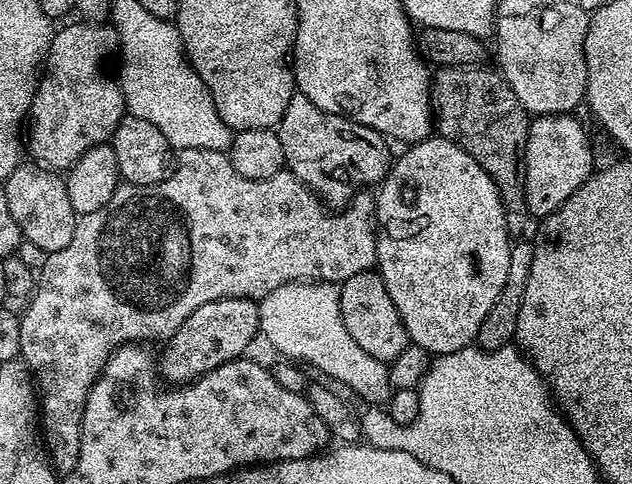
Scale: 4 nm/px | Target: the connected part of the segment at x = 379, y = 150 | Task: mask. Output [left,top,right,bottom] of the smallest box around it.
[276,92,392,202]

